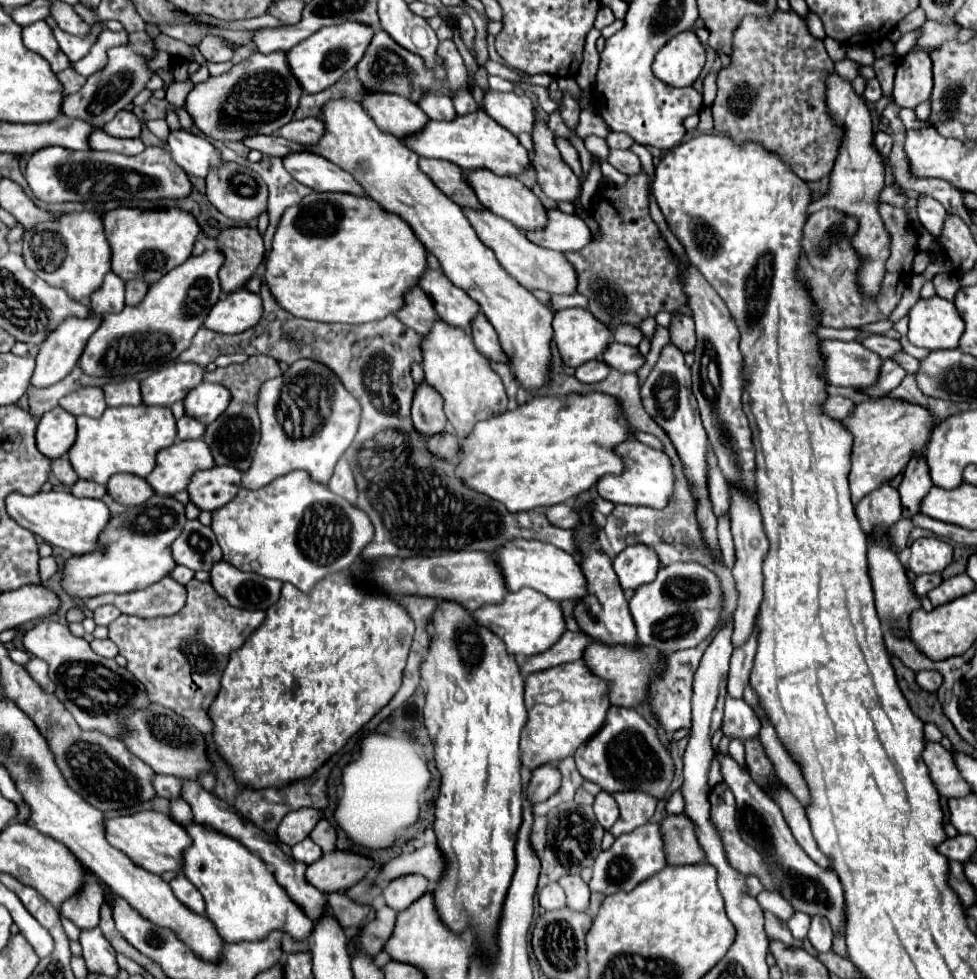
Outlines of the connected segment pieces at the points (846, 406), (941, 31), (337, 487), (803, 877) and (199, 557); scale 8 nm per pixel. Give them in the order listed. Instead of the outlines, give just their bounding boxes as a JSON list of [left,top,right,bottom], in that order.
[[824,396,854,420],[916,22,960,48],[328,458,358,504],[716,752,844,932],[172,520,222,570]]

